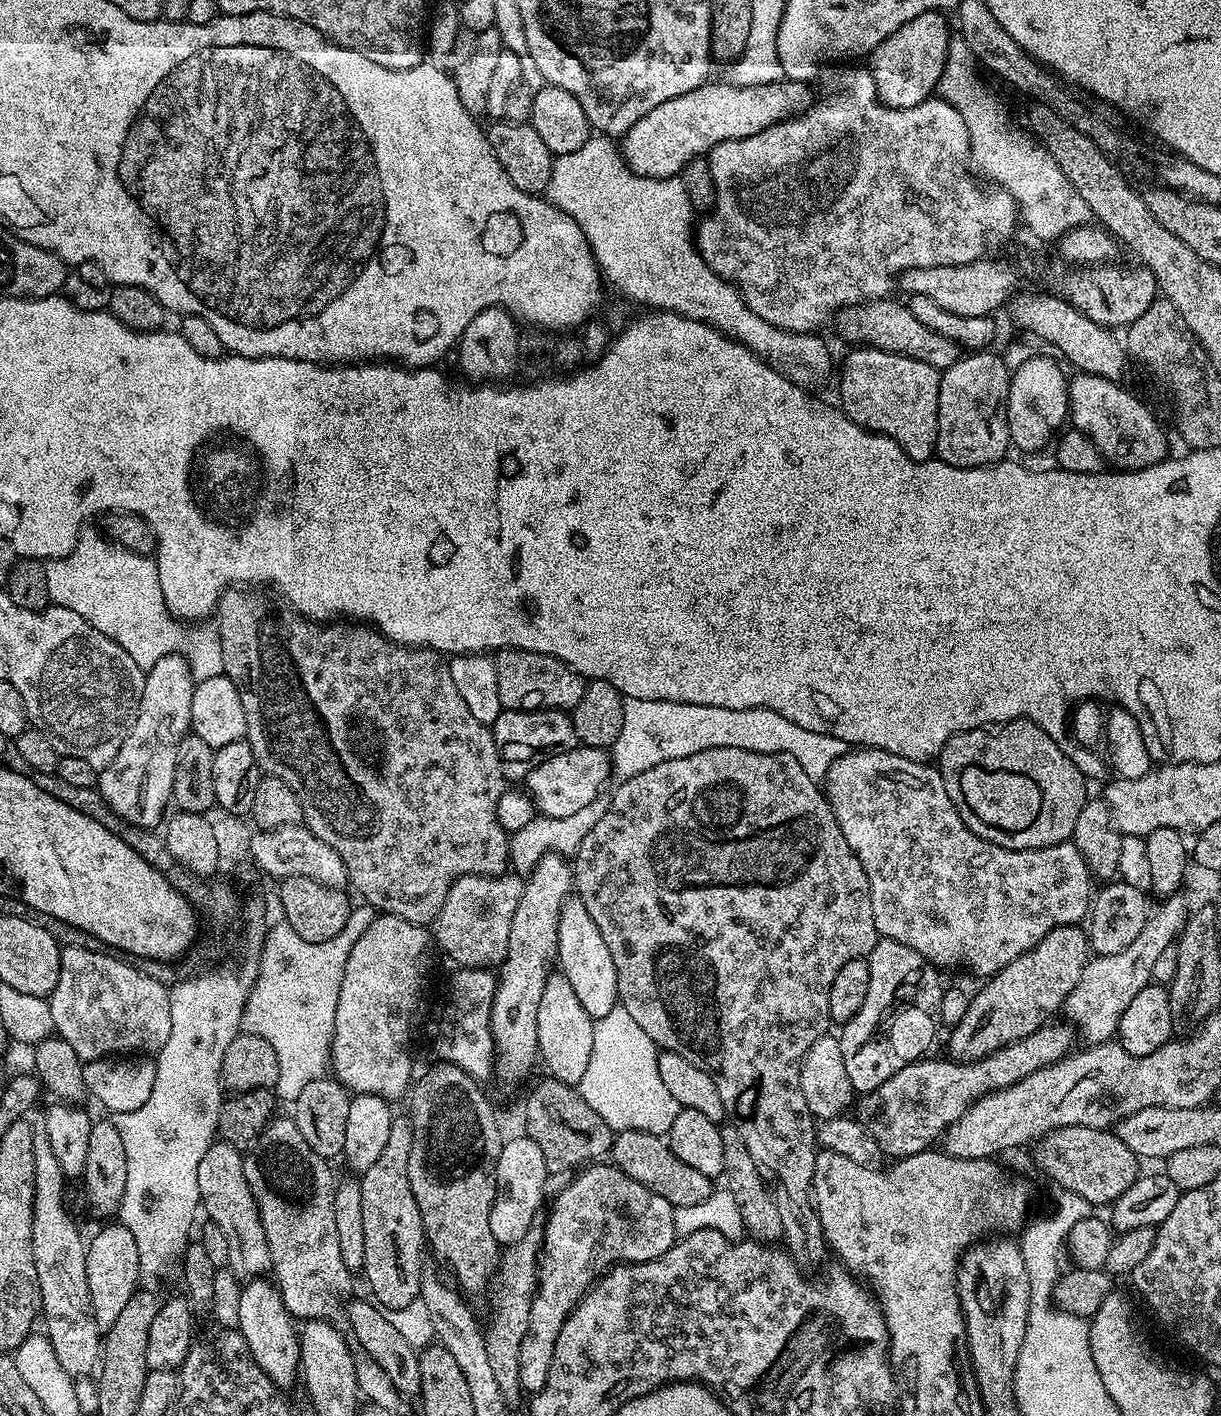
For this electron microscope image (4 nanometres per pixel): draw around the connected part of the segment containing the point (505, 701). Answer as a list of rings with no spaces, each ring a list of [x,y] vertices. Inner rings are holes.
[[[501,648],[495,653],[494,659],[498,674],[498,698],[507,711],[538,712],[541,708],[571,710],[578,698],[582,698],[585,677],[579,676],[558,658],[521,648]]]

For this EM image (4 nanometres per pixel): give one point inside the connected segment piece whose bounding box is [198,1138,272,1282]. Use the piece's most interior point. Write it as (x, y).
(224, 1193)

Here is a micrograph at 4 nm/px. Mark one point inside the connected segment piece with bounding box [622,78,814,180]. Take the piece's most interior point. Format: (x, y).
(662, 143)

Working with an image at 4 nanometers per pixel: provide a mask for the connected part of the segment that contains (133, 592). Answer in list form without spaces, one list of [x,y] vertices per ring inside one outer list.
[[[81,531],[70,554],[44,564],[51,603],[57,608],[74,610],[74,614],[82,614],[82,618],[86,618],[86,622],[90,622],[90,626],[94,626],[98,634],[106,634],[106,638],[118,642],[118,646],[122,646],[122,650],[126,650],[126,654],[130,654],[130,658],[134,658],[134,662],[138,662],[140,668],[150,669],[154,662],[167,656],[178,655],[190,666],[193,681],[223,676],[224,663],[219,631],[208,622],[181,622],[169,612],[162,594],[155,559],[151,555],[140,556],[124,549],[122,545],[113,543],[103,531],[88,531]]]

